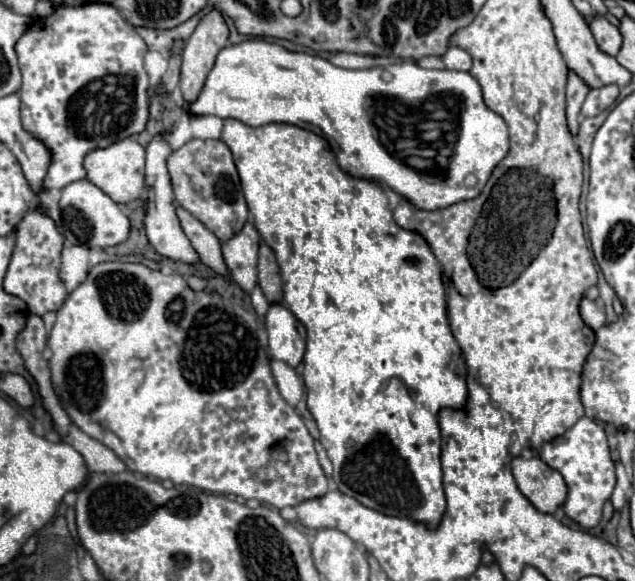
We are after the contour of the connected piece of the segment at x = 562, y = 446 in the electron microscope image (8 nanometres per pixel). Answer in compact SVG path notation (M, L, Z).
M583 416L563 436L545 442L541 446L539 456L545 464L549 464L553 470L557 470L567 484L567 498L561 504L563 514L587 530L595 528L603 518L603 504L611 498L611 492L617 484L615 462L609 454L607 434L605 434L603 426L597 424L595 420Z

